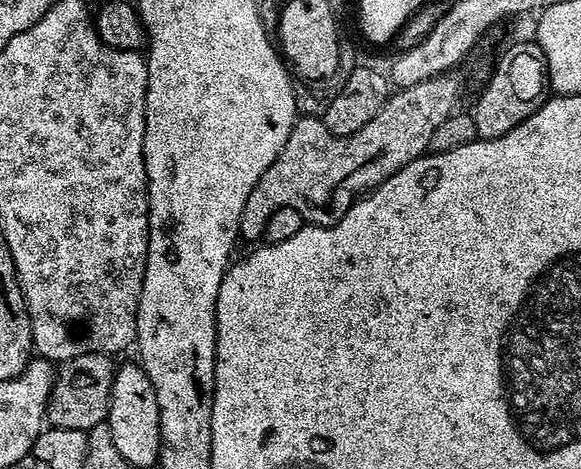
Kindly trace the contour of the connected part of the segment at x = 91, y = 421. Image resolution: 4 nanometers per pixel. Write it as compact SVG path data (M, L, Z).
M91 352L63 361L55 369L56 380L52 384L52 393L48 396L47 423L53 428L90 431L94 426L108 419L110 394L117 365L112 364L113 357L102 352Z

